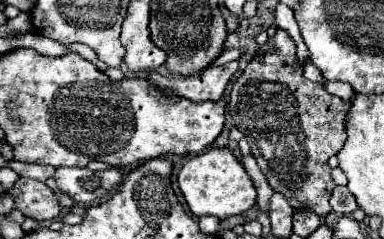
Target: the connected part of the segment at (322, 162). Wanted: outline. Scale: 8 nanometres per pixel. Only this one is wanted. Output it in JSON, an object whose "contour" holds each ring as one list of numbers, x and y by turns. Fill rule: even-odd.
{"contour":[[276,30,274,38,266,42,266,50,268,52,262,58,254,58,252,62,248,62,244,72,232,84,230,104,228,104,230,116,238,126,238,130,244,132,246,140,250,142,252,156,256,158,264,176,268,178,272,190,284,194,294,210,310,210,318,216,328,216,332,212,328,200,332,196,332,188,336,186,330,176,328,158,338,154,338,150,346,142,346,122,348,122,350,104,334,98,332,94,326,92,326,88,314,86,314,82,304,78,302,70,298,70,300,66,294,56,296,46,284,30],[286,156,302,156,302,158,288,162]]}

